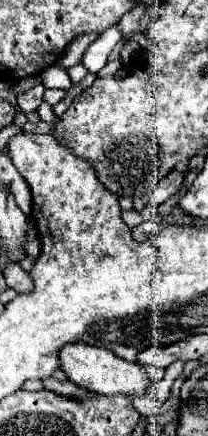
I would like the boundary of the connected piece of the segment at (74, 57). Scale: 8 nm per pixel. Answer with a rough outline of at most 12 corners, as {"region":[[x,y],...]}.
{"region":[[76,37],[58,63],[64,69],[82,61],[82,55],[96,37]]}

